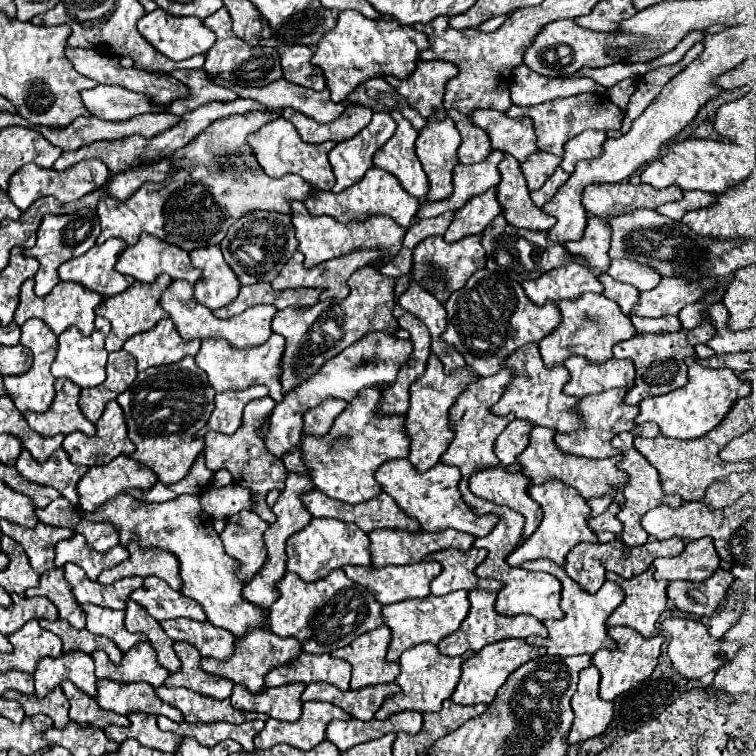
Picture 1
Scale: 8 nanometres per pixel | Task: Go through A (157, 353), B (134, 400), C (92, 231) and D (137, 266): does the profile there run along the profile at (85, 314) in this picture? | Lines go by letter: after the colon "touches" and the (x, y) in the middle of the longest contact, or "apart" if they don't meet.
A: apart
B: apart
C: touches (46, 294)
D: apart

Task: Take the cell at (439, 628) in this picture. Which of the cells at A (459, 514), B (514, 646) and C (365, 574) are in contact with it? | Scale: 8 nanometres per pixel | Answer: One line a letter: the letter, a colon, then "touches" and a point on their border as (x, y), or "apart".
A: apart
B: apart
C: touches (405, 599)

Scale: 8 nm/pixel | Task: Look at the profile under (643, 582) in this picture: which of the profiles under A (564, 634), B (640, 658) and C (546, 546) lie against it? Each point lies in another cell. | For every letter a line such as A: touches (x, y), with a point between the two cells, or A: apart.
A: touches (619, 603)
B: touches (634, 630)
C: apart

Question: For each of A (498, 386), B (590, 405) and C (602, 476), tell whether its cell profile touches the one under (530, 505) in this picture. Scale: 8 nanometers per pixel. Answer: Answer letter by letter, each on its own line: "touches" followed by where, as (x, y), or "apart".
A: touches (491, 501)
B: apart
C: touches (526, 477)

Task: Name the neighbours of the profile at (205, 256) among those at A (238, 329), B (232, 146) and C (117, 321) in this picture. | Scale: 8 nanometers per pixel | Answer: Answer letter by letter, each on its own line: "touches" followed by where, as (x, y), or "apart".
A: touches (200, 302)
B: touches (203, 246)
C: apart

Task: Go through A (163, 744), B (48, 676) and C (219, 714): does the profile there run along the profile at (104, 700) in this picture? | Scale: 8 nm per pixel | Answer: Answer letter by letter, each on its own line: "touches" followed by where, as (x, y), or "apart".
A: touches (142, 712)
B: touches (97, 688)
C: touches (169, 704)

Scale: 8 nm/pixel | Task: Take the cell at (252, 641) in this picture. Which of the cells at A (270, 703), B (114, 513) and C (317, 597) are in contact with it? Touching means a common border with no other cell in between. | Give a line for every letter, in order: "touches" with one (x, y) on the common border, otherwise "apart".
A: touches (248, 690)
B: touches (250, 631)
C: touches (286, 636)

